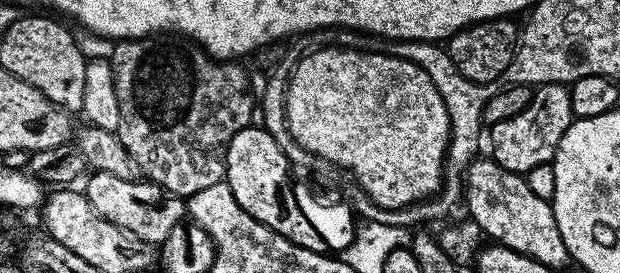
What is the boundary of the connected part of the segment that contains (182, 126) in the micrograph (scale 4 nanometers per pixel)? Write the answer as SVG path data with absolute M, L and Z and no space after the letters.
M154 35L152 37L130 37L127 41L117 41L113 46L113 56L111 58L113 74L115 75L115 95L119 95L119 127L115 130L117 138L127 147L131 154L131 159L139 163L142 174L153 184L161 189L166 189L168 193L188 199L194 197L203 187L211 187L215 183L223 180L225 175L225 160L231 139L239 131L250 128L252 107L255 104L252 91L249 89L249 74L246 67L241 63L234 63L232 60L221 60L210 57L196 41L180 35Z

